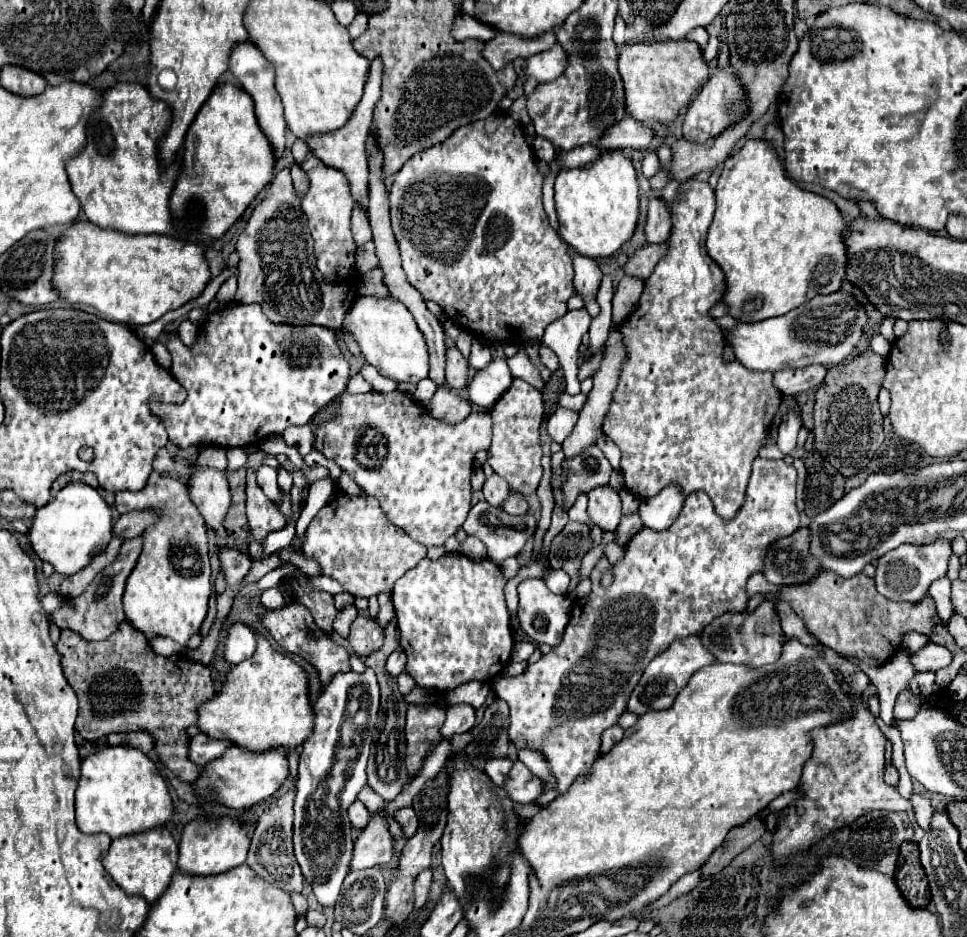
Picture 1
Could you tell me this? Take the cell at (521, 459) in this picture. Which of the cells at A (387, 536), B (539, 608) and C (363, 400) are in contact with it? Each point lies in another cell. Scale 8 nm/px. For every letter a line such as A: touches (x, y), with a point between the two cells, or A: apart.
A: apart
B: apart
C: touches (491, 429)

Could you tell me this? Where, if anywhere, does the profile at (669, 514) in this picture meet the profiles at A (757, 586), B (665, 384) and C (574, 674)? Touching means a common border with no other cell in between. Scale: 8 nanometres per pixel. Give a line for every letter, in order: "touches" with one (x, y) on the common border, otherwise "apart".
A: apart
B: touches (665, 487)
C: touches (670, 524)

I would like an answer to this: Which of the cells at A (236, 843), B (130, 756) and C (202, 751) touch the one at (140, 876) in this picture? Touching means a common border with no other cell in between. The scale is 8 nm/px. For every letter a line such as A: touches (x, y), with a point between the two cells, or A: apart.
A: touches (178, 855)
B: touches (138, 832)
C: apart

